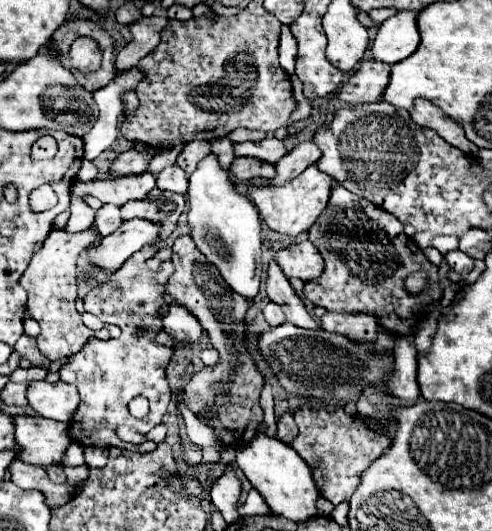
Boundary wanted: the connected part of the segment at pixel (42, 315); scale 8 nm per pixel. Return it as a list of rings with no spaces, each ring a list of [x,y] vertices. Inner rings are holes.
[[[64,229],[50,231],[48,239],[44,241],[44,247],[32,257],[28,269],[24,271],[20,285],[28,291],[28,313],[32,319],[36,319],[42,327],[38,335],[38,349],[50,359],[58,361],[68,355],[78,353],[90,335],[98,334],[99,339],[110,339],[109,331],[104,327],[99,331],[88,329],[78,311],[76,311],[76,275],[78,275],[78,253],[88,247],[96,239],[96,233],[92,229],[86,229],[76,235],[68,235]]]

